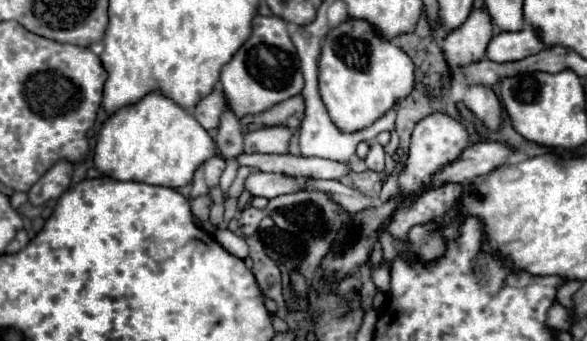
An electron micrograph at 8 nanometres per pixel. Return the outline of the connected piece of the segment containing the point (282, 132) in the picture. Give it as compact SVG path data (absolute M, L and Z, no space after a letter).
M270 127L246 133L244 153L286 153L290 131L286 127Z

